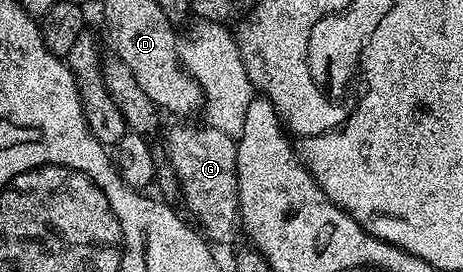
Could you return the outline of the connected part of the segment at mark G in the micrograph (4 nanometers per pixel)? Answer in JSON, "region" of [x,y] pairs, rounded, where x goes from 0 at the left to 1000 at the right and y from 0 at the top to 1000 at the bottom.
{"region":[[[387,452],[387,463],[371,482],[361,504],[361,577],[369,588],[369,621],[378,632],[378,651],[387,662],[387,695],[395,706],[395,739],[404,750],[404,768],[423,798],[428,838],[443,860],[449,890],[462,893],[467,904],[490,901],[508,871],[508,853],[518,853],[521,831],[516,824],[516,721],[512,717],[512,518],[505,500],[488,493],[486,482],[469,478],[449,467],[445,456],[404,460],[413,452]]]}

